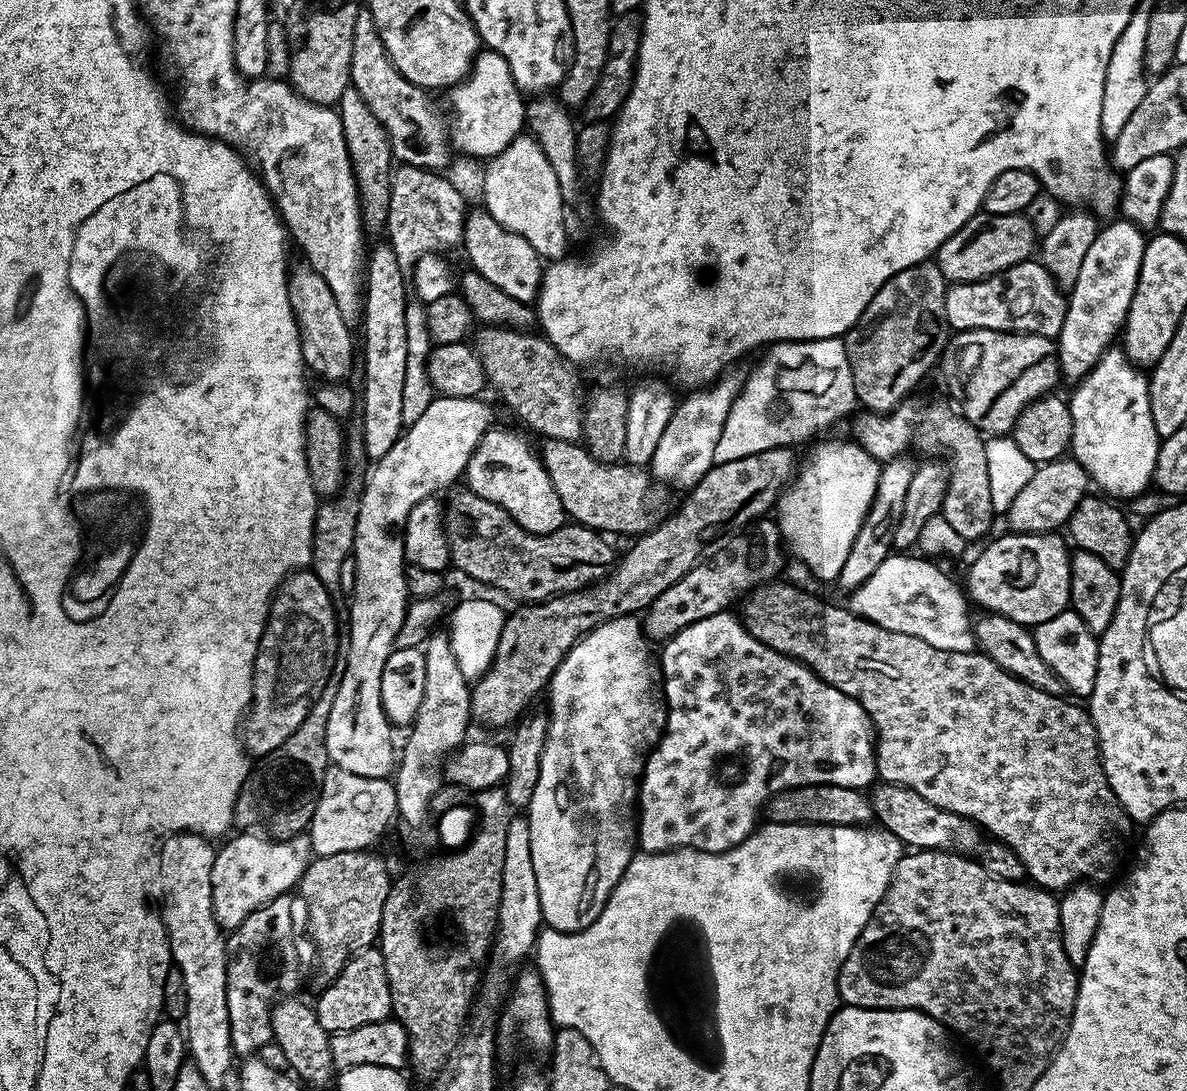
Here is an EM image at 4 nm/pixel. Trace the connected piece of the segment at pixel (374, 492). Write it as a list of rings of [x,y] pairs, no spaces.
[[[436,396],[433,397],[430,406],[426,408],[425,413],[418,418],[418,420],[410,424],[404,432],[401,433],[401,436],[390,448],[389,453],[384,454],[383,458],[375,461],[370,467],[371,470],[368,474],[366,484],[361,489],[359,493],[360,502],[358,510],[358,518],[355,520],[355,536],[354,542],[352,543],[352,555],[351,557],[354,560],[355,564],[355,574],[354,574],[354,584],[350,589],[350,595],[352,595],[352,600],[350,602],[350,626],[348,628],[348,644],[346,646],[346,656],[344,658],[344,668],[336,684],[336,690],[334,694],[333,705],[330,708],[330,715],[326,720],[326,752],[328,756],[328,761],[331,765],[336,767],[343,768],[347,772],[352,772],[358,776],[366,776],[366,778],[385,778],[387,779],[394,770],[396,764],[396,749],[394,750],[394,740],[392,738],[392,731],[394,731],[393,725],[388,719],[387,715],[383,710],[383,704],[381,702],[381,682],[383,668],[387,662],[387,658],[392,653],[395,645],[395,640],[397,634],[403,626],[405,620],[406,607],[410,602],[410,597],[408,594],[408,584],[405,582],[405,571],[406,571],[406,561],[404,558],[404,541],[403,541],[403,531],[401,528],[410,514],[410,510],[414,508],[420,501],[424,501],[437,495],[438,491],[445,491],[449,489],[454,483],[457,483],[458,476],[460,477],[465,473],[467,469],[470,454],[473,453],[473,450],[476,449],[478,442],[481,437],[484,436],[484,433],[488,431],[491,422],[490,421],[490,408],[489,406],[482,402],[483,399],[479,397],[470,397],[470,396]]]

